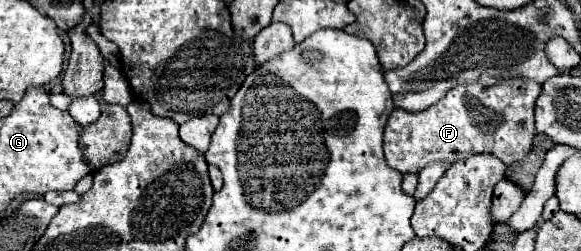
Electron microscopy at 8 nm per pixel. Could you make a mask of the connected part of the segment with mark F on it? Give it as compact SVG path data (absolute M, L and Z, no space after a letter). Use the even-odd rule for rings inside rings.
M505 78L495 86L481 86L481 82L457 84L423 112L395 108L383 132L385 160L403 174L419 172L431 160L457 162L477 152L489 152L501 162L513 164L531 150L535 136L533 106L539 94L541 84L535 80ZM481 106L487 110L481 110Z

